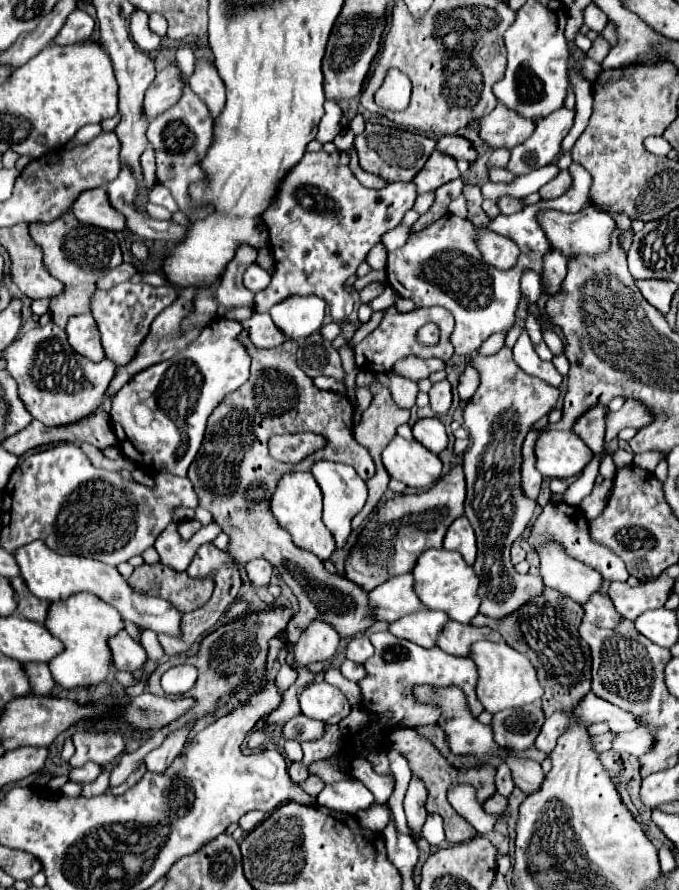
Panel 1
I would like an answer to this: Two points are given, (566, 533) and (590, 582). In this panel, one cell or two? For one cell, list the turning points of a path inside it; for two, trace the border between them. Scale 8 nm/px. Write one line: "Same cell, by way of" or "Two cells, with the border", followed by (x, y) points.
Two cells, with the border (548, 540), (561, 542), (561, 545), (564, 545), (566, 552), (572, 558), (583, 562), (586, 566), (590, 566), (590, 568), (599, 572), (603, 579)

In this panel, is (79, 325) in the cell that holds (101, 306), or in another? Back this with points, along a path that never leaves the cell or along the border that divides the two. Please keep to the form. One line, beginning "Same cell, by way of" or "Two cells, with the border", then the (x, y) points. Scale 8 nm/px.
Two cells, with the border (91, 313), (94, 317), (95, 325), (97, 325), (101, 336), (105, 357)

